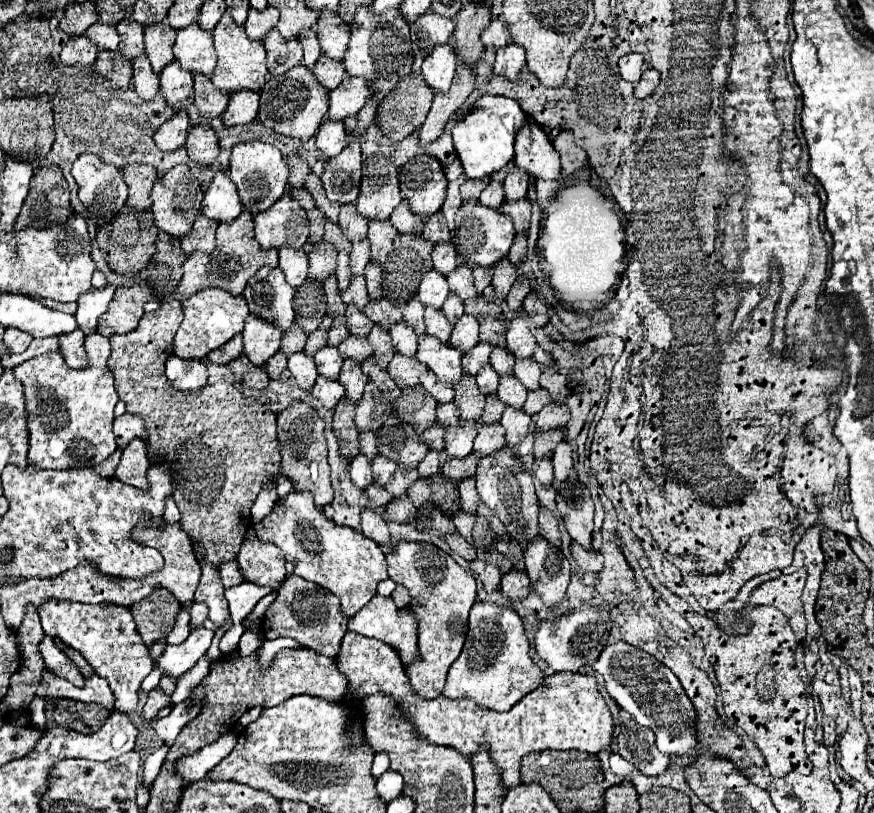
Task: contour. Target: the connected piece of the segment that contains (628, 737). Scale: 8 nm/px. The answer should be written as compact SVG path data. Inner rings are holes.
M635 720L619 726L617 746L619 754L647 776L657 776L665 772L669 764L669 754L657 750L653 732L649 728L639 726Z

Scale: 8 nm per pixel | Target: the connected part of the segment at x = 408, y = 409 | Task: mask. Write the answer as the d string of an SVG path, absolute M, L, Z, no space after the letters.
M421 384L415 388L403 388L393 402L393 414L407 424L417 424L417 432L423 432L423 428L435 424L435 408L437 400L429 396Z

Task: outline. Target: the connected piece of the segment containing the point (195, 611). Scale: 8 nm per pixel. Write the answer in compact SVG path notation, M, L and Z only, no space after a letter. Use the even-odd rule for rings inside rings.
M193 604L193 608L191 608L191 628L195 630L195 628L201 628L203 626L203 620L207 618L207 608L205 608L205 604Z

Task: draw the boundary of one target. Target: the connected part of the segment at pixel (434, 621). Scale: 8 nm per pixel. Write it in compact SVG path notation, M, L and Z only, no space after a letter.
M399 540L391 552L385 554L389 564L389 578L409 588L413 600L409 608L419 620L419 660L407 666L405 672L419 696L437 698L443 692L449 666L457 660L465 636L471 606L477 602L477 586L471 572L463 570L449 554L427 542Z

